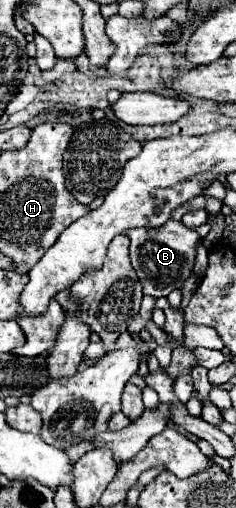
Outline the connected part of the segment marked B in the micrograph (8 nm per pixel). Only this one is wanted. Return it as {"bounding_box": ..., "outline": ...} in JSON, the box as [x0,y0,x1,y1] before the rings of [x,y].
{"bounding_box":[125,220,201,298],"outline":[[[169,220],[161,228],[133,228],[125,234],[131,240],[131,246],[129,246],[131,266],[137,270],[137,276],[143,282],[143,292],[145,294],[149,294],[153,298],[167,296],[173,290],[181,288],[185,278],[191,276],[197,246],[201,242],[201,236],[195,230],[185,228],[177,220]]]}

